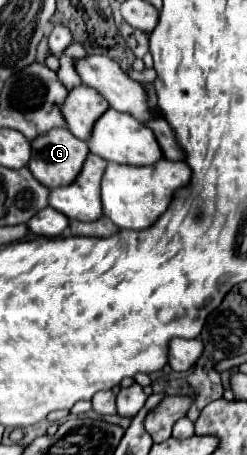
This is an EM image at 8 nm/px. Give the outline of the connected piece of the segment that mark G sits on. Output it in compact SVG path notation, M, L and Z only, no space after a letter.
M54 128L48 134L42 134L32 140L32 158L28 170L34 172L34 178L46 188L62 188L66 184L72 184L74 176L82 172L82 164L86 162L88 154L90 148L84 140L78 140L72 132L68 132L68 128Z

